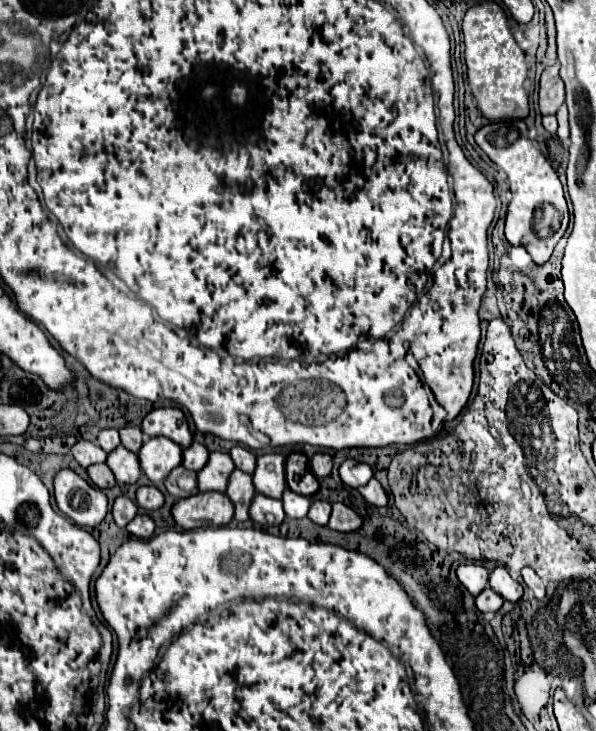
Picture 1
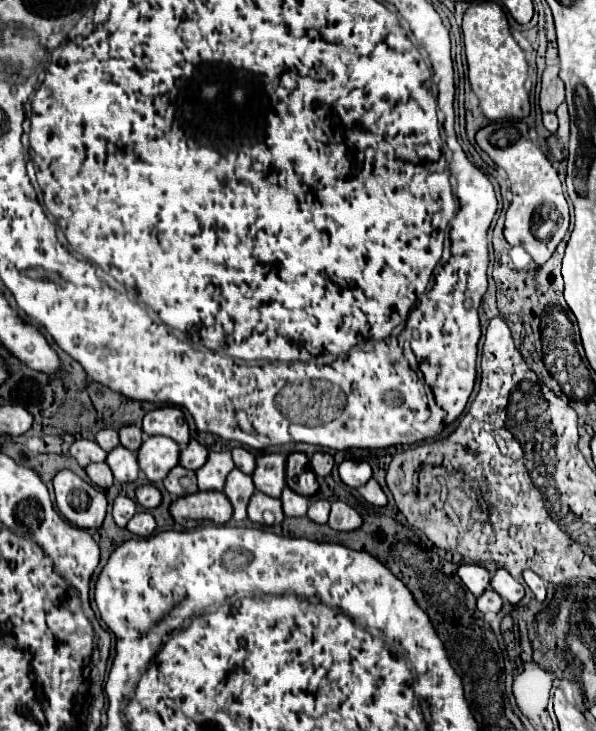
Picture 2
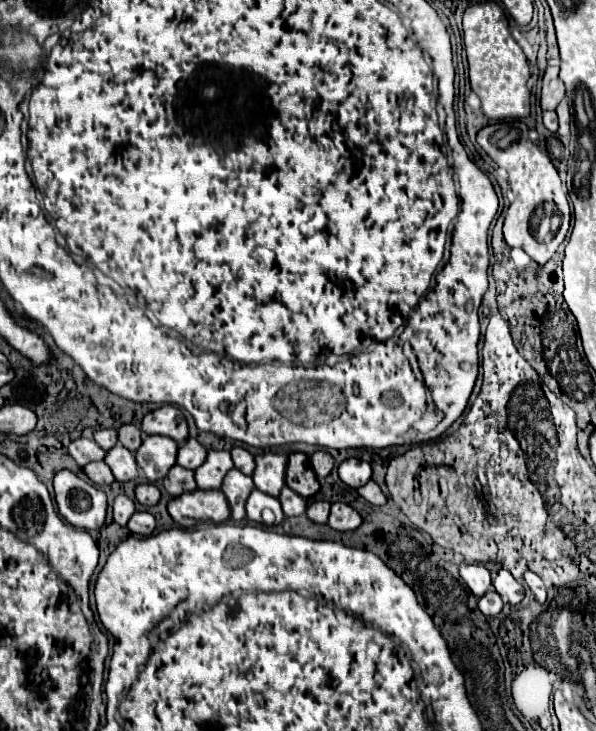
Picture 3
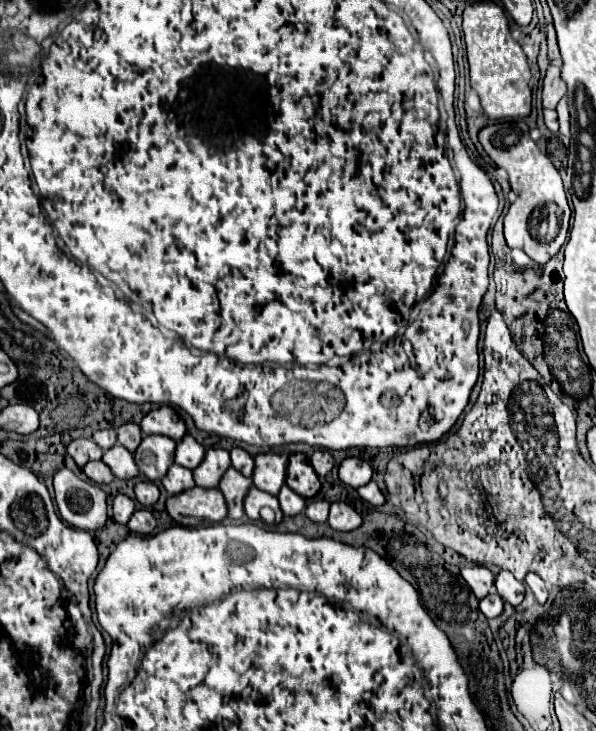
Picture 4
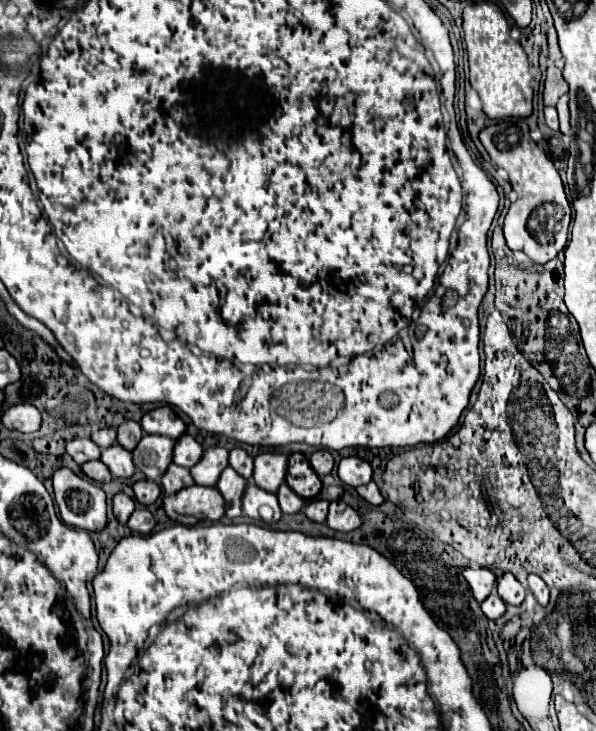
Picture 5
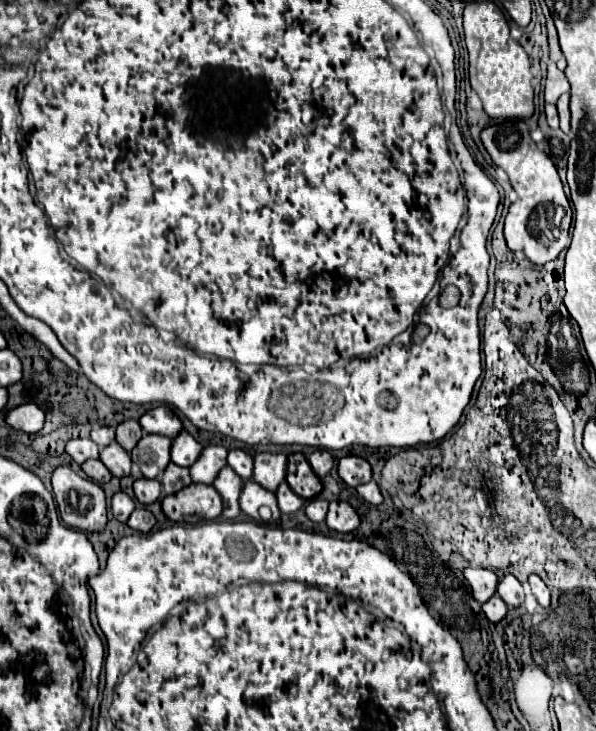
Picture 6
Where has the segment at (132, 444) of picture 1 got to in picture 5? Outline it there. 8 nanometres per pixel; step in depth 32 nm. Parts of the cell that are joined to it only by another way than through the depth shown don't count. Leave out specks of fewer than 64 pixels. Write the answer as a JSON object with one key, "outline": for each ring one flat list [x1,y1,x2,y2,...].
{"outline":[[128,420,118,426,118,444,124,446,126,450,132,452,136,448,136,444,140,442,140,438,142,438,142,426,138,422]]}

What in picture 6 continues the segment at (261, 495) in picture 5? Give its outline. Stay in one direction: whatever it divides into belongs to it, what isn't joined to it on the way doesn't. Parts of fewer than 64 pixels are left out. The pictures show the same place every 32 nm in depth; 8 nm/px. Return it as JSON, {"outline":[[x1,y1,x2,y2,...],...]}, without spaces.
{"outline":[[246,480,246,482,244,482,242,492,240,492,239,504,240,510,244,512,246,516,254,518,254,520,260,520,258,508,264,506,264,504,272,508,272,520,278,520,278,518,280,518,280,510,278,510,278,506,276,506,276,496,274,496,270,490,262,488,262,486,260,486,258,482,254,482,254,480]]}

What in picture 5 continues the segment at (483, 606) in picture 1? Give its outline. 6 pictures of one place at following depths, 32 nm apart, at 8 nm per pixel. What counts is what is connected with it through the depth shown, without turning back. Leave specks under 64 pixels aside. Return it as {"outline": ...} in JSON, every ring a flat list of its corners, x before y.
{"outline":[[492,592,484,602,482,602,482,612,486,614,488,620,498,620,506,612,506,604,500,600,498,592]]}

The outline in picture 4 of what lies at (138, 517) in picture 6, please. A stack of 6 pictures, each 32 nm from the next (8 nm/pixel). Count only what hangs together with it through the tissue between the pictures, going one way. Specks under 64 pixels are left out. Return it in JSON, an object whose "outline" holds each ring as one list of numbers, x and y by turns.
{"outline":[[146,508,136,510,132,514,132,518,128,520,128,528,136,534,150,534,154,530,154,526,156,526,156,520,154,520,152,512,146,510]]}

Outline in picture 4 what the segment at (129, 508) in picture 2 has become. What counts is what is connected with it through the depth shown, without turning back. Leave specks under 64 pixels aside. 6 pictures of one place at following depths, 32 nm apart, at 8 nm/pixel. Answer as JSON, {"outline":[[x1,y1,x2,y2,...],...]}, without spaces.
{"outline":[[118,494,118,496,114,498,114,502,112,502,112,508,114,508,114,520,120,522,120,524,126,524,126,522,130,520,132,512,136,510,136,504,134,504,134,500,130,500,128,496]]}

